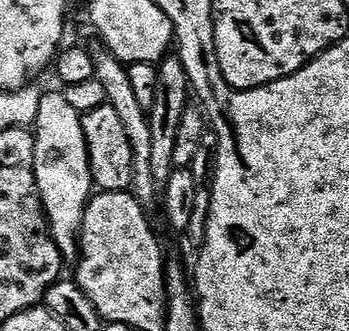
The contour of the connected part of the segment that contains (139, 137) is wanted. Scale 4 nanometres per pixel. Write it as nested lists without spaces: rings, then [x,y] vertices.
[[[101,45],[89,48],[94,66],[94,78],[104,85],[104,93],[109,107],[116,109],[120,122],[124,125],[124,133],[128,133],[128,145],[132,145],[132,165],[134,176],[130,182],[132,193],[141,201],[142,206],[150,209],[160,195],[160,184],[152,177],[152,129],[147,108],[136,101],[136,93],[132,89],[132,81],[128,81],[127,64],[119,59],[107,47]]]

